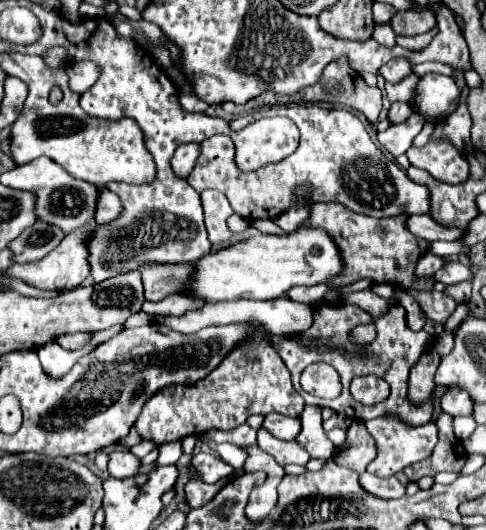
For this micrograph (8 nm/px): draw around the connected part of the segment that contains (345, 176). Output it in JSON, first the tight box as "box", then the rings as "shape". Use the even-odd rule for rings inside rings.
{"box":[186,106,430,222],"shape":[[[318,106],[280,108],[280,114],[288,116],[300,130],[300,146],[292,156],[276,164],[266,164],[258,170],[244,172],[236,168],[234,142],[230,136],[220,134],[200,144],[202,152],[186,182],[196,192],[208,188],[220,190],[226,194],[234,212],[250,222],[258,218],[274,220],[280,216],[280,212],[292,206],[294,186],[302,182],[312,184],[316,202],[340,202],[346,208],[366,216],[386,218],[402,212],[430,214],[428,186],[412,182],[404,170],[390,162],[370,140],[370,134],[358,116],[348,110],[326,110]]]}

